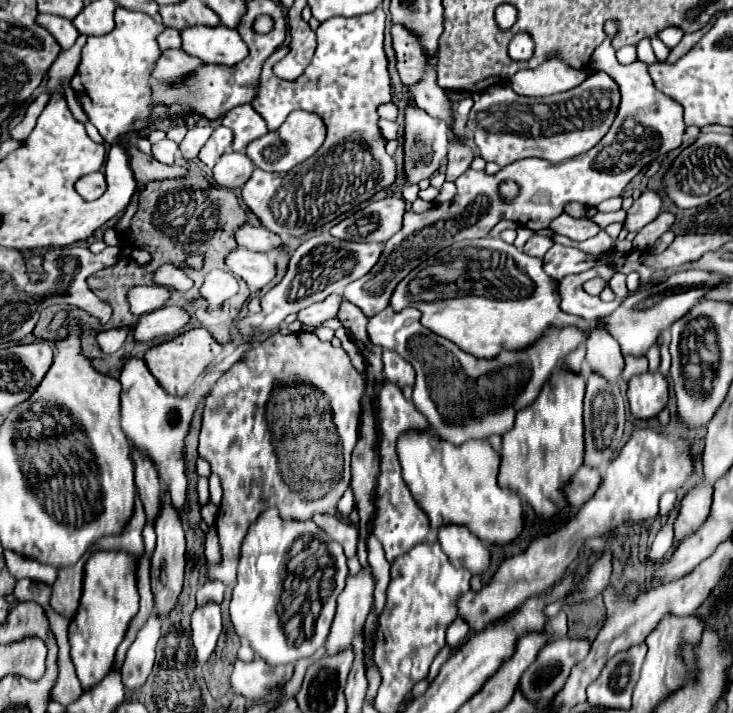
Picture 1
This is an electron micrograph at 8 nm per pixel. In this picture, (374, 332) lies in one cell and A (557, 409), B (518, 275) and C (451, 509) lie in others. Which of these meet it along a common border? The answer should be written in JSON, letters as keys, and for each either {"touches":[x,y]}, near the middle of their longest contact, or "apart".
{"A":{"touches":[532,402]},"B":{"touches":[471,353]},"C":{"touches":[453,443]}}

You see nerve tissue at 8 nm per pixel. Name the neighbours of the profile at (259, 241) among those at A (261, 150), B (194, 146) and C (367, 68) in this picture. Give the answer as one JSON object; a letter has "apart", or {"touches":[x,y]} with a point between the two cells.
{"A":"apart","B":"apart","C":{"touches":[270,230]}}

